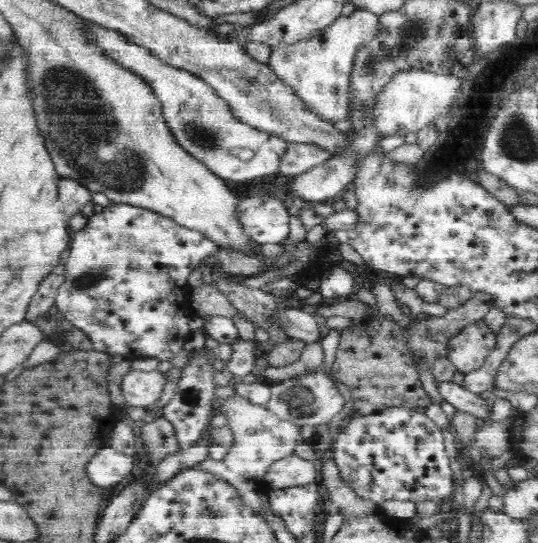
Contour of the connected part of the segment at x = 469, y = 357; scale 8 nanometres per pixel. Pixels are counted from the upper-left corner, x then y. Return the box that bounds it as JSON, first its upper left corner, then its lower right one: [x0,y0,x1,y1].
[448,319,496,374]

